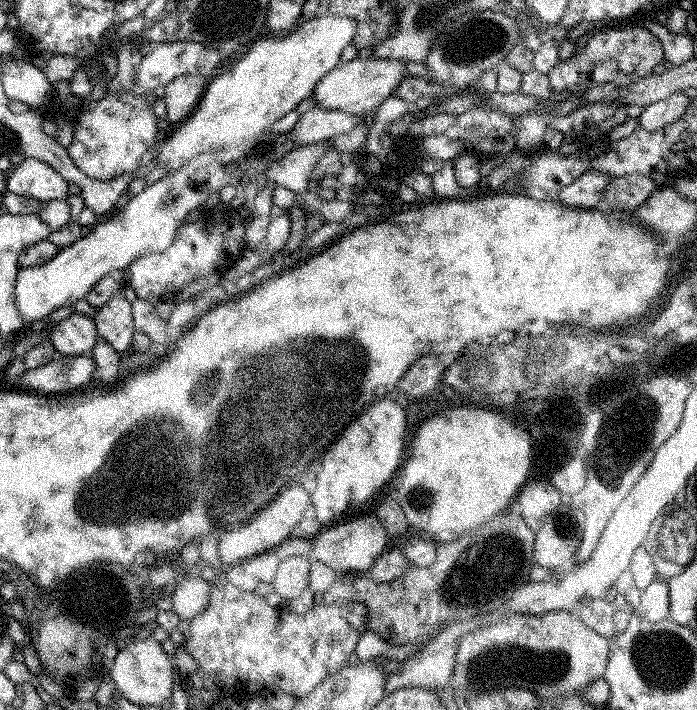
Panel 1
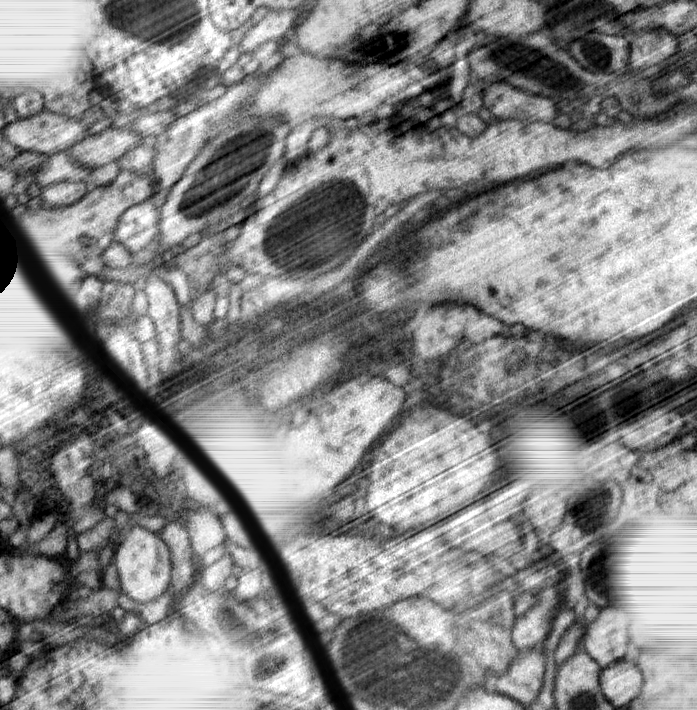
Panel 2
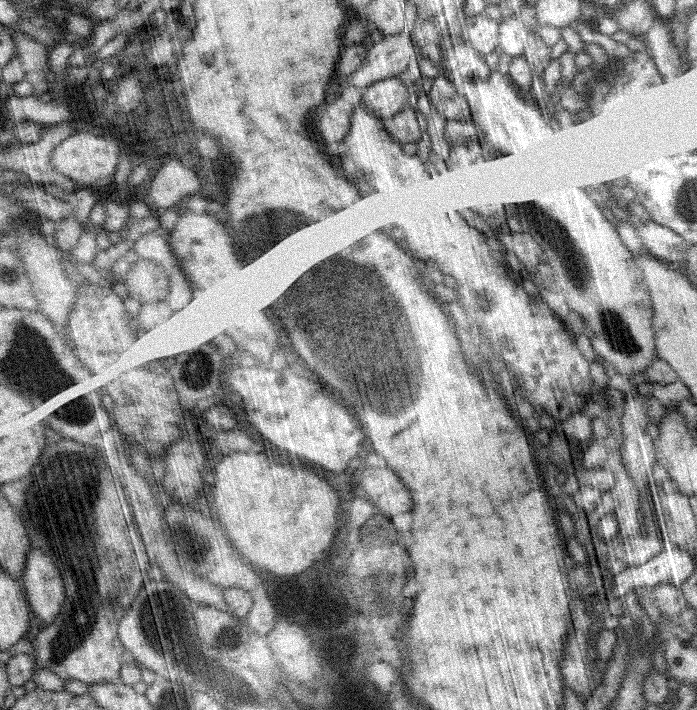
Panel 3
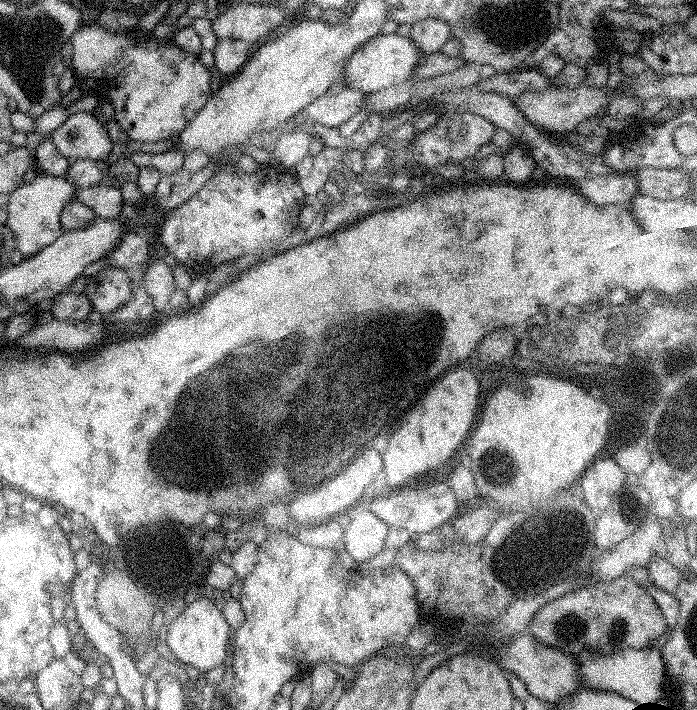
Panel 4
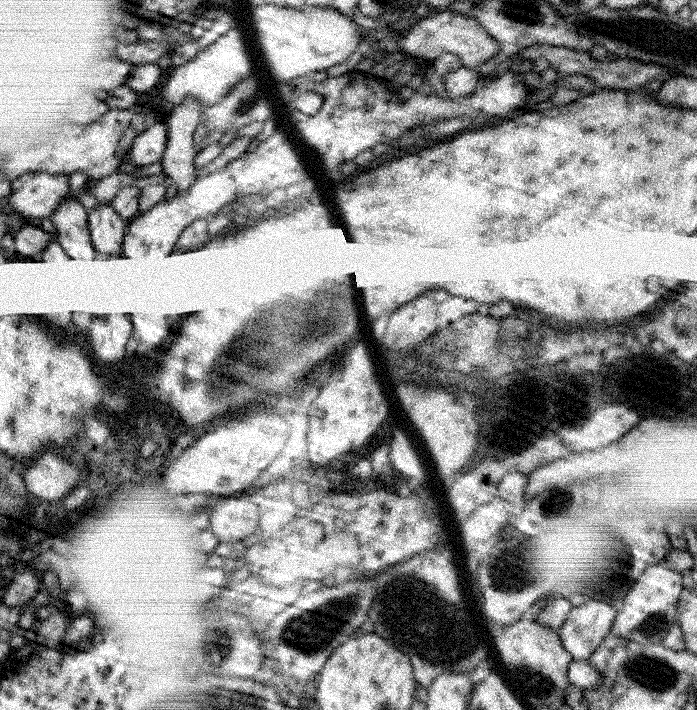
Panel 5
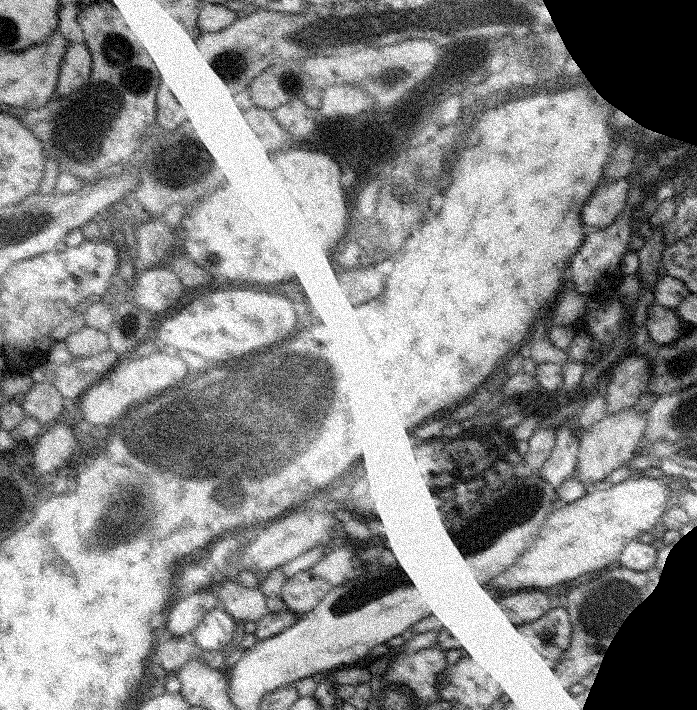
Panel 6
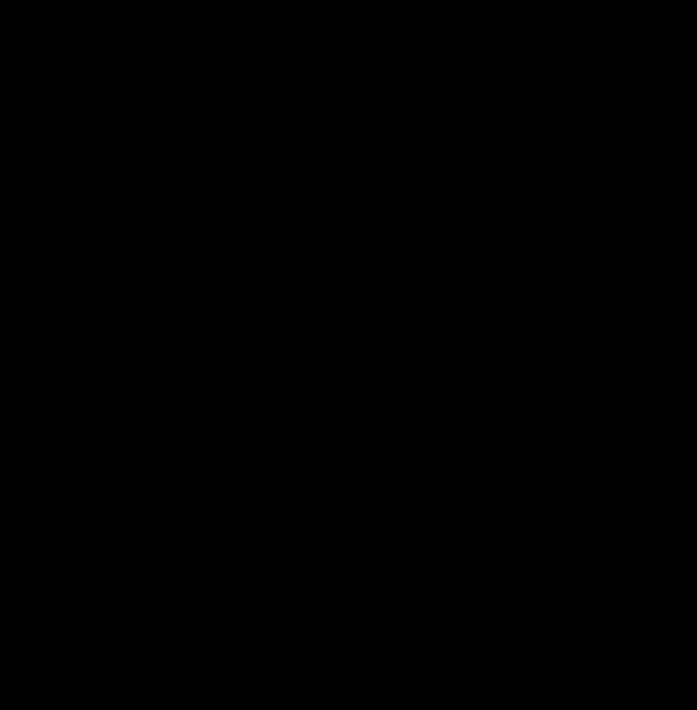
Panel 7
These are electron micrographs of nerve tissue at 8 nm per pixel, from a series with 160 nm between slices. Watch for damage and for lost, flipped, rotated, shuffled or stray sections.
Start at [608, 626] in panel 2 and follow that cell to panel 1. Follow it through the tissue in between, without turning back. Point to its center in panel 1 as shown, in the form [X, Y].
[655, 605]

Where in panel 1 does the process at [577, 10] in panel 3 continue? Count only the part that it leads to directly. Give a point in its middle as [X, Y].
[35, 180]

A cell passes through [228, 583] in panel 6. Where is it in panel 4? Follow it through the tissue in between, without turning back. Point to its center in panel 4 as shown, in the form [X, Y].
[159, 282]

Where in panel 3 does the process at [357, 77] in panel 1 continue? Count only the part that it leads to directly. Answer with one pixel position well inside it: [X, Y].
[688, 469]

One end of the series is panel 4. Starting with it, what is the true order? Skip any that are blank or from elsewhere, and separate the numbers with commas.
4, 1, 6, 3, 5, 2

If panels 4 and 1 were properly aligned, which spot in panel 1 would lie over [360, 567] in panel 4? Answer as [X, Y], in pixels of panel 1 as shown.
[304, 603]

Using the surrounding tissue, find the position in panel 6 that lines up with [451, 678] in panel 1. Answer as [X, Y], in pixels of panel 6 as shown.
[74, 142]

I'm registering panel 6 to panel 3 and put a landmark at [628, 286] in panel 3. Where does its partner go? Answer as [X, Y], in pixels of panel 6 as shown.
[521, 546]

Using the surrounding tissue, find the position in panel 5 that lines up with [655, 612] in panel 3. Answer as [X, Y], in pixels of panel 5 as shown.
[607, 17]

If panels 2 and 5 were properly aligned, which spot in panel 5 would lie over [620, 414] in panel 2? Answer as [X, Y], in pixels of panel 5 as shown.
[593, 406]

